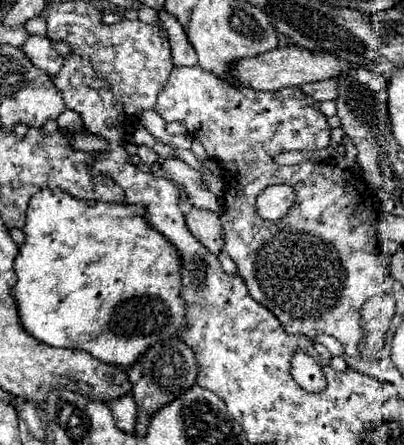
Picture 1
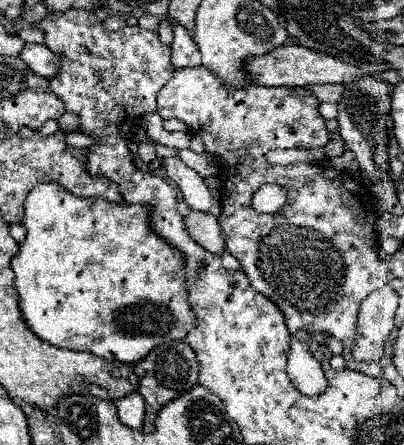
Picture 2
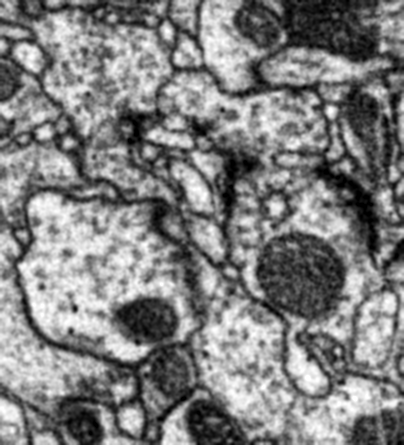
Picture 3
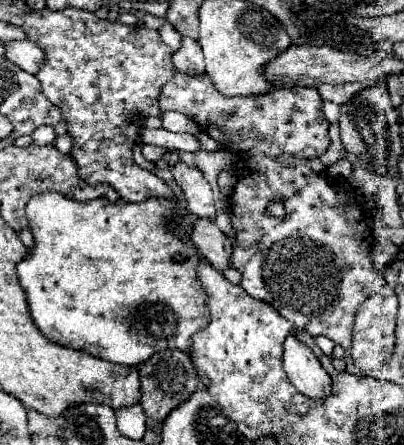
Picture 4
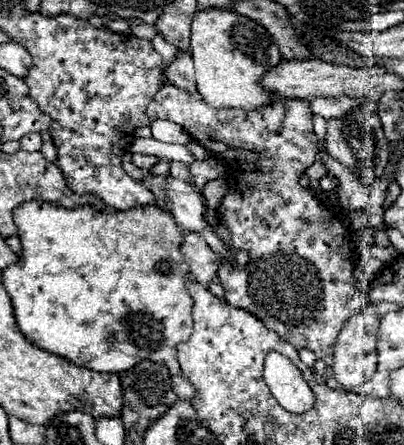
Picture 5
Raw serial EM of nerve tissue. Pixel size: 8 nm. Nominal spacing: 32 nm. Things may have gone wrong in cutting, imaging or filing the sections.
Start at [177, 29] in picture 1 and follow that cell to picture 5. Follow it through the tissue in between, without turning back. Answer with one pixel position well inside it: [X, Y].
[182, 73]

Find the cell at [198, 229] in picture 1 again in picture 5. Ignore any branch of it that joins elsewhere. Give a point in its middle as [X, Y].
[204, 265]

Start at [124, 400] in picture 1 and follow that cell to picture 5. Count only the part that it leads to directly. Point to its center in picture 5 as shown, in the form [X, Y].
[110, 430]

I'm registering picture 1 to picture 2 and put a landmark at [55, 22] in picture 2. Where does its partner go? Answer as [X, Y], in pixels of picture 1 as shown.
[55, 12]

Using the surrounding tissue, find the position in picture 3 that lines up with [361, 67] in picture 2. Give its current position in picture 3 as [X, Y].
[363, 64]

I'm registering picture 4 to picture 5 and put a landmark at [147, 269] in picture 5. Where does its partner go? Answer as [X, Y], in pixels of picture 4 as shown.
[163, 261]

